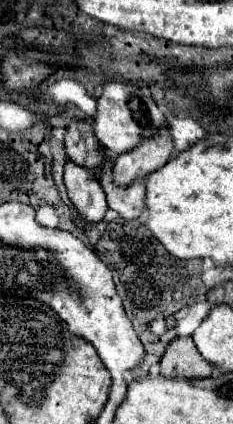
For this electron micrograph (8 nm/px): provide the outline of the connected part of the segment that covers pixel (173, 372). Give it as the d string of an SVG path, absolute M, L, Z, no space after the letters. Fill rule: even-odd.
M178 337L168 347L160 361L160 373L168 379L186 377L186 379L204 379L214 371L204 363L204 357L196 351L192 337Z

